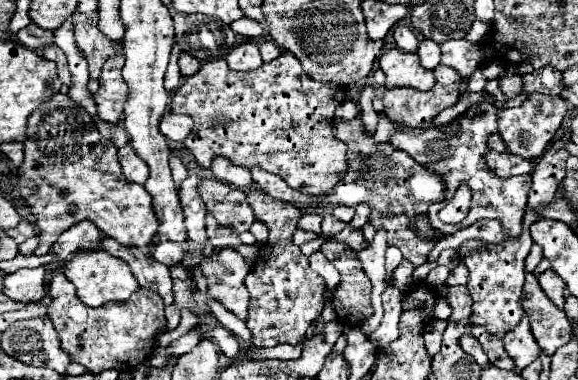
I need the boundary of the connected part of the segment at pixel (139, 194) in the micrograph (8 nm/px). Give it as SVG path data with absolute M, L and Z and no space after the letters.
M57 93L53 95L53 99L49 99L49 103L41 103L41 107L37 107L33 115L29 115L27 141L23 153L25 159L19 165L19 189L21 197L29 205L29 211L33 215L39 233L39 245L33 251L35 255L49 253L57 237L83 219L93 221L105 235L117 239L119 243L133 245L141 249L145 255L149 255L151 249L149 243L159 227L159 221L151 205L151 195L147 195L143 185L129 183L123 177L117 159L117 147L113 147L109 139L103 139L99 135L93 117L85 111L85 107L77 107L77 103L73 103L73 99L69 99L69 95L65 93Z

